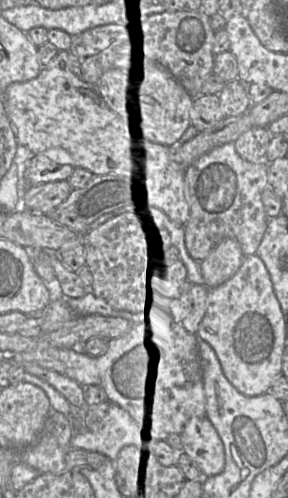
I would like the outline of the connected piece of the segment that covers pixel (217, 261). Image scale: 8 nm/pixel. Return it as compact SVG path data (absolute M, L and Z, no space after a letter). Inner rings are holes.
M222 240L201 261L204 284L214 288L225 283L239 270L244 258L245 255L237 240Z

